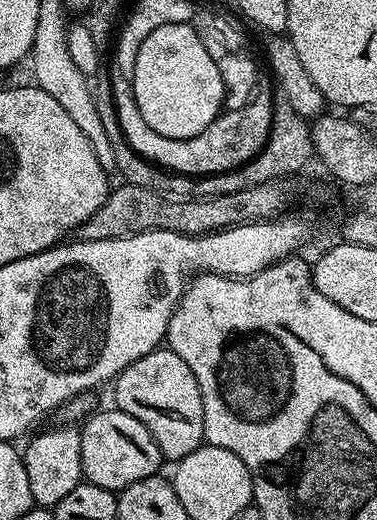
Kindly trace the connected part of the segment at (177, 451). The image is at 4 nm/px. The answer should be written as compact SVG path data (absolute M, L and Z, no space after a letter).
M160 348L141 356L141 360L129 364L119 373L114 379L114 386L114 405L129 412L129 416L137 416L137 420L149 428L164 459L184 458L204 445L205 408L201 404L197 376L193 376L193 368L189 368L189 364L185 364L185 360L171 349Z

